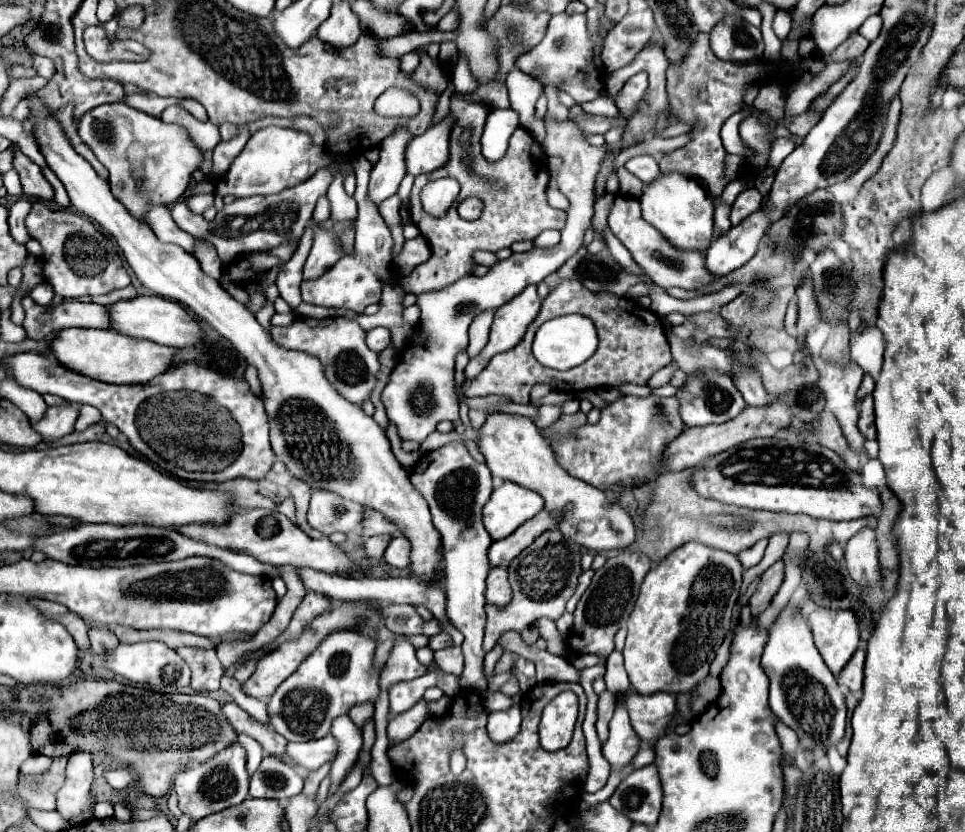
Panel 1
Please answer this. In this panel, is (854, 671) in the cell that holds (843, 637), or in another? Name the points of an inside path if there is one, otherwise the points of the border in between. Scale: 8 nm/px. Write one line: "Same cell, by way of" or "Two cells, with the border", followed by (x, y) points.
Two cells, with the border (837, 676), (840, 675), (842, 669), (846, 667), (848, 661), (854, 656), (854, 653), (861, 644)

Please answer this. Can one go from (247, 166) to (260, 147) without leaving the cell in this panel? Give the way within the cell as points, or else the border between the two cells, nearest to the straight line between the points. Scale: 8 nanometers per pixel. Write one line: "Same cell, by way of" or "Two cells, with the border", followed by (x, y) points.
Same cell, by way of (256, 157)

